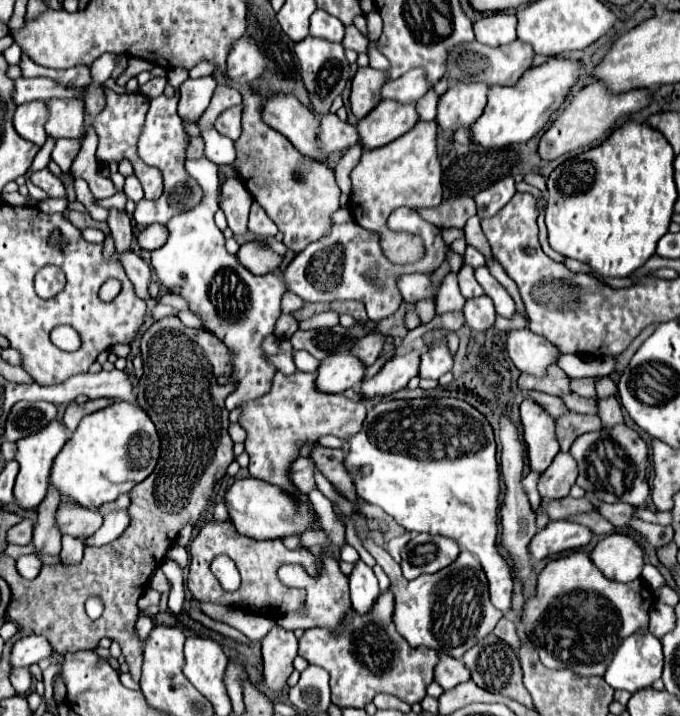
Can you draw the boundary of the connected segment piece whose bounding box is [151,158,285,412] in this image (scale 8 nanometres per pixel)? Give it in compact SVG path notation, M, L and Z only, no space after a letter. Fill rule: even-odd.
M201 158L187 160L185 170L201 186L203 198L193 210L181 212L169 220L169 240L159 250L151 252L151 268L163 286L187 298L191 312L201 316L205 330L213 332L229 346L235 368L233 376L237 380L237 390L227 398L227 410L231 412L239 402L269 392L275 368L265 360L259 344L267 334L273 332L275 320L281 314L279 304L285 288L279 274L253 276L237 262L233 254L225 250L223 232L213 222L213 214L219 210L217 166L207 158Z

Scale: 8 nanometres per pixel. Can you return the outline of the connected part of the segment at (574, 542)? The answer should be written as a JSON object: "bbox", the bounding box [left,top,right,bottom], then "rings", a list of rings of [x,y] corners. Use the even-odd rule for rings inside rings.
{"bbox":[529,520,593,560],"rings":[[[567,520],[549,522],[529,542],[529,554],[535,560],[543,560],[543,558],[547,558],[551,554],[581,548],[591,540],[591,536],[593,536],[591,530],[583,528],[581,524],[567,522]]]}

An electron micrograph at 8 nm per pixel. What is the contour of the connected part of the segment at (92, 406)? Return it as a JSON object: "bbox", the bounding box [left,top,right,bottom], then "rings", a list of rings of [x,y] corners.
{"bbox":[63,398,111,432],"rings":[[[107,398],[89,400],[89,402],[85,402],[85,404],[69,404],[65,410],[63,422],[65,422],[65,426],[73,432],[73,430],[79,426],[79,422],[81,422],[83,416],[93,414],[93,412],[97,412],[97,410],[101,410],[101,408],[107,408],[109,404],[111,404],[111,400],[107,400]]]}

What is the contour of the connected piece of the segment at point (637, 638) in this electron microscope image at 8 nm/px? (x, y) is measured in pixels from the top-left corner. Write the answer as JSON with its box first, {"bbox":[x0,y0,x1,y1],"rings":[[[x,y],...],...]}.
{"bbox":[605,630,661,694],"rings":[[[643,630],[623,640],[605,672],[605,682],[615,690],[627,690],[633,694],[637,690],[649,688],[655,680],[659,680],[661,670],[661,642]]]}

